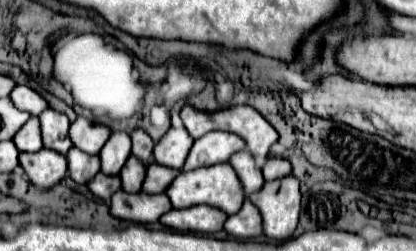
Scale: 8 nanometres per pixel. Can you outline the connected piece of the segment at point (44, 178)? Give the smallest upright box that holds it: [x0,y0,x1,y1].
[20,149,66,189]

